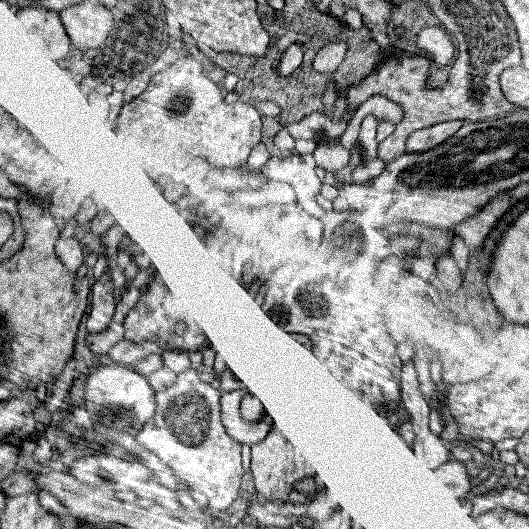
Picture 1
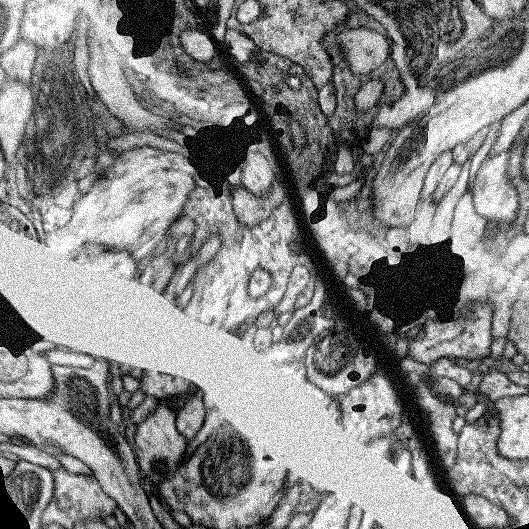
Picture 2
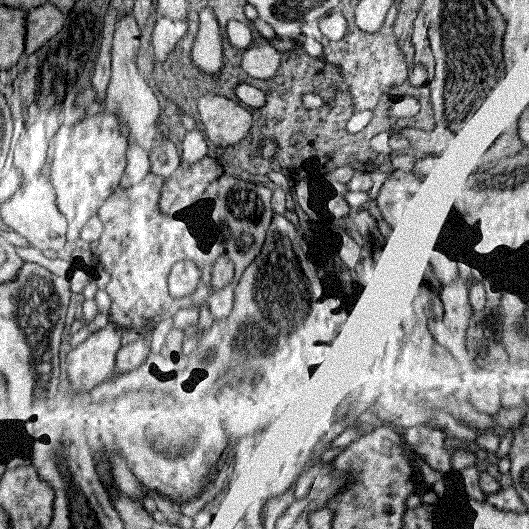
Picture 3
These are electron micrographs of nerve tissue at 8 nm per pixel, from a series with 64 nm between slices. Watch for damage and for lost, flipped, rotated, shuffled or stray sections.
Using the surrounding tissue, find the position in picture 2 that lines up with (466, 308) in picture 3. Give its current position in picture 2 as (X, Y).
(438, 195)

